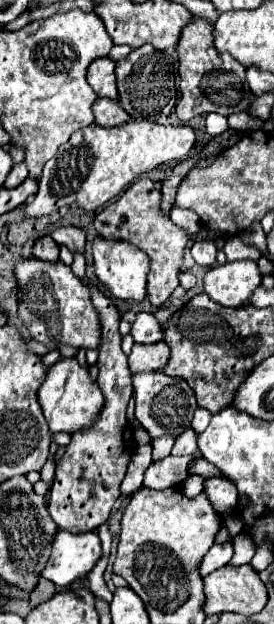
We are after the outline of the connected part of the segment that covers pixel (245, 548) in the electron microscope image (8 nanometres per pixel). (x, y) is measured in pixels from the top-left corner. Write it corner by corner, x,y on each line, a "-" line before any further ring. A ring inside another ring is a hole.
246,533
236,535
234,537
234,557
230,565
250,563
250,559
254,557
254,551
256,551
256,543
252,543
252,539
246,539

